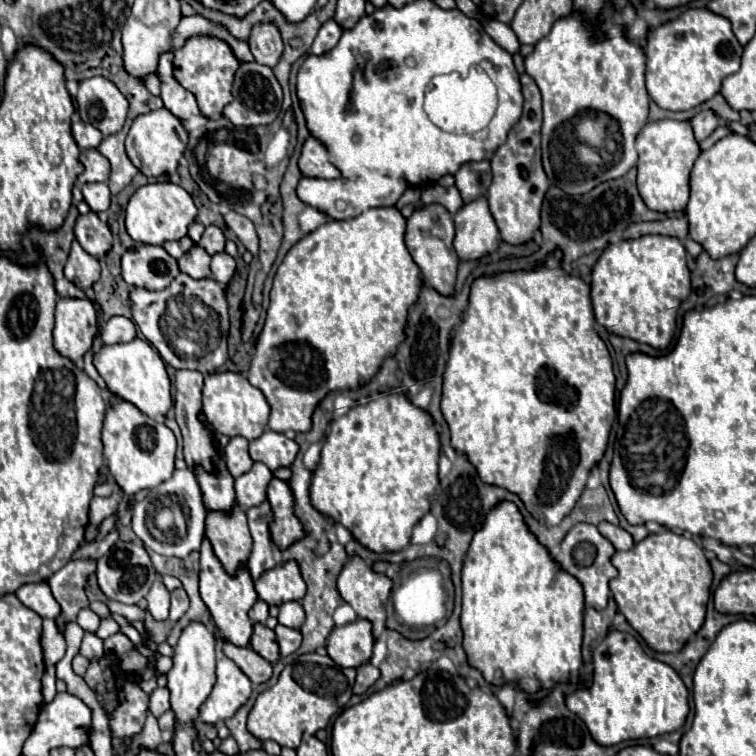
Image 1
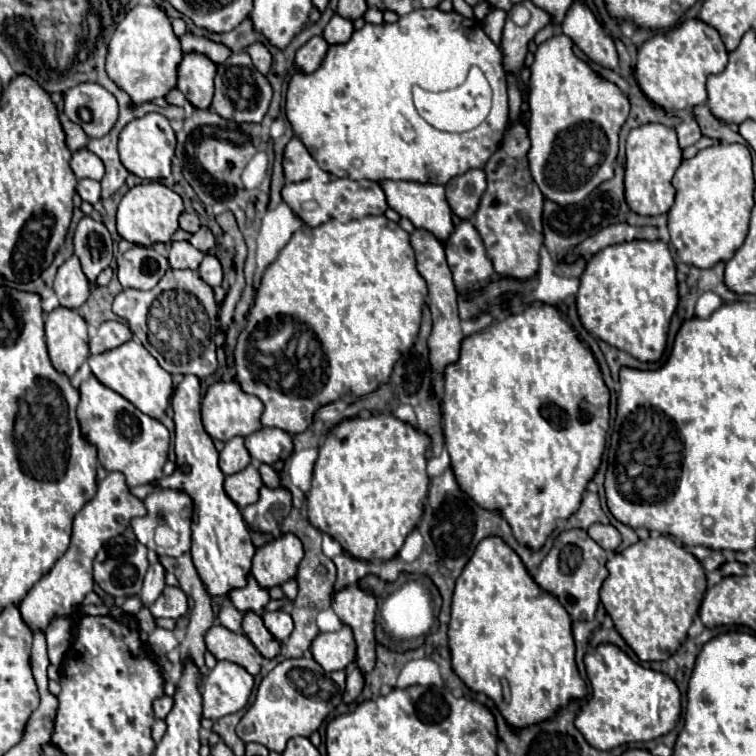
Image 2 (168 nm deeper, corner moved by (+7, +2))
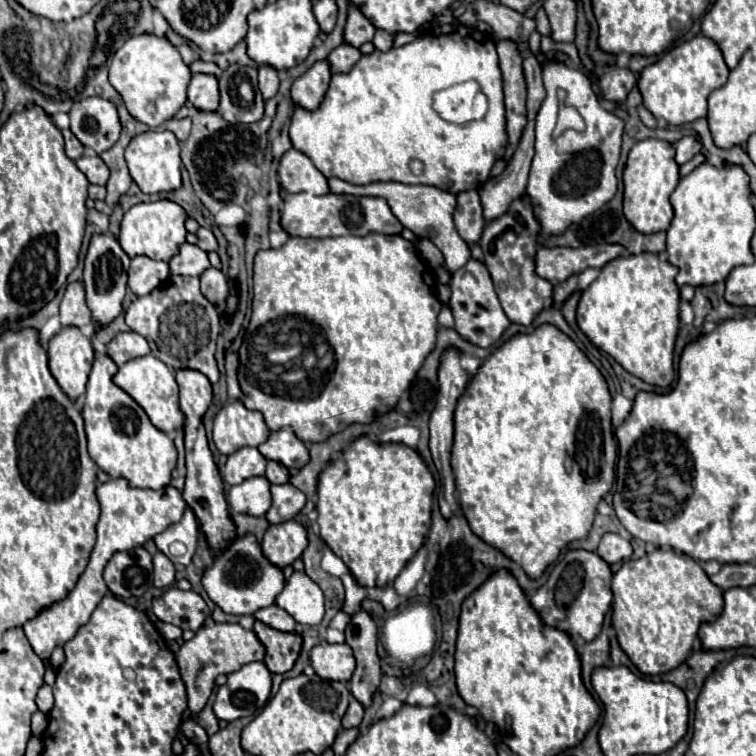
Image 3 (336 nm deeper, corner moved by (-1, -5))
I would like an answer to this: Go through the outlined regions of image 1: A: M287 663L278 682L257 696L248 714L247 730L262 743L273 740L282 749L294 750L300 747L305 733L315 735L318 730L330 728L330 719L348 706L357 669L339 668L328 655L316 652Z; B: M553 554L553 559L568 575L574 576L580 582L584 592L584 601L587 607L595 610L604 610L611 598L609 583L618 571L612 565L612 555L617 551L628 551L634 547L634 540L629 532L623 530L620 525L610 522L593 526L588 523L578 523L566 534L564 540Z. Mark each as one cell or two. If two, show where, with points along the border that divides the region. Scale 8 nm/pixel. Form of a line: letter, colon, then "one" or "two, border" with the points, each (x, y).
A: one
B: two, border (597, 526), (599, 533), (617, 550)

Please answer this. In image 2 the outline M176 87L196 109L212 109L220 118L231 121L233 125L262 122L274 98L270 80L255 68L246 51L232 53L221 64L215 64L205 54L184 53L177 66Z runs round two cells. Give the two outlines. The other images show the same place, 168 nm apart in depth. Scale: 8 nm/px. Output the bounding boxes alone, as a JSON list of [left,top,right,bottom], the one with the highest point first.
[[210,51,274,124],[176,54,217,109]]

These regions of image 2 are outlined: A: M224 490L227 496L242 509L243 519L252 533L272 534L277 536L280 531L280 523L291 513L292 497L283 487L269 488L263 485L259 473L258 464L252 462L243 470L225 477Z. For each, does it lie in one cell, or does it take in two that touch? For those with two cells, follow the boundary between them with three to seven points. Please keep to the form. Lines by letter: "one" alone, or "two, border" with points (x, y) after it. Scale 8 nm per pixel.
A: two, border (263, 485), (259, 489), (259, 495), (256, 500), (242, 509)

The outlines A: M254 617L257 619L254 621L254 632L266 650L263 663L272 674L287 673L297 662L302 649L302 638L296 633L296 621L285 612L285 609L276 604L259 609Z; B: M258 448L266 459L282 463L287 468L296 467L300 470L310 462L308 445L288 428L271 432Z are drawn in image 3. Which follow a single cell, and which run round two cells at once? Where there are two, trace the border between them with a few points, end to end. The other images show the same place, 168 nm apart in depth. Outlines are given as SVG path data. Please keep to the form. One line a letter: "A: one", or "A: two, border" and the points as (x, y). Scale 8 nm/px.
A: two, border (257, 619), (282, 631), (295, 632)
B: one

